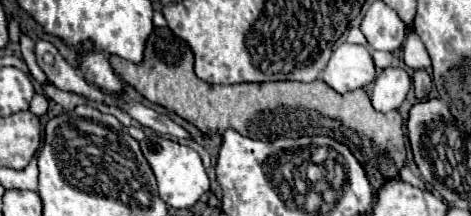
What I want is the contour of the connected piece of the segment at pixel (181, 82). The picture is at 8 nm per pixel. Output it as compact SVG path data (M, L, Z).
M168 27L154 29L146 43L142 63L136 65L118 55L110 55L110 67L144 99L174 111L182 119L196 125L202 133L224 133L232 127L240 135L252 139L256 137L260 141L302 135L334 137L334 141L342 141L342 145L350 147L354 157L358 157L360 165L366 169L366 177L370 177L374 193L378 193L378 185L382 185L382 181L390 181L390 177L400 179L400 169L406 165L406 135L400 113L378 113L370 105L366 89L354 89L340 95L320 79L312 83L276 81L208 85L194 73L192 49Z

